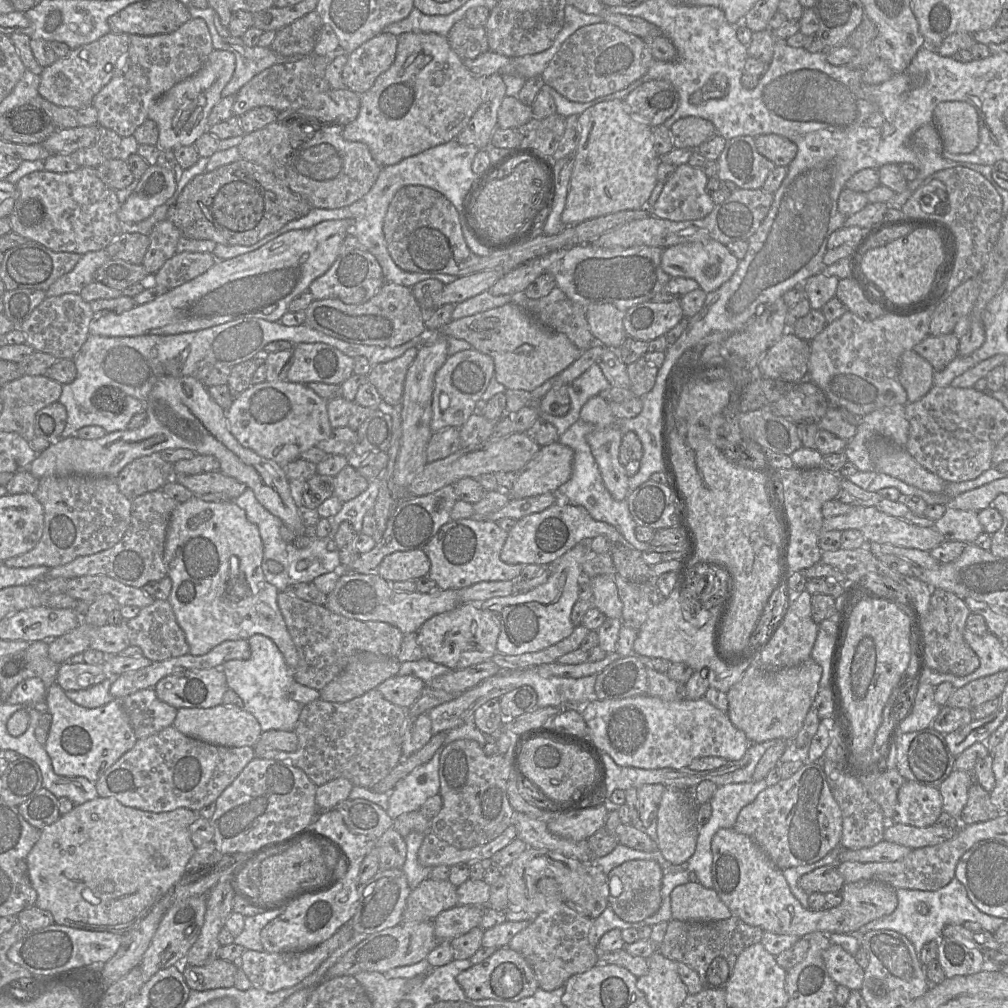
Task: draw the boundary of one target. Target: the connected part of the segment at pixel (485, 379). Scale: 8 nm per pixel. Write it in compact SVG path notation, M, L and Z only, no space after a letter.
M473 348L459 351L448 356L434 377L432 395L432 419L430 427L437 432L448 427L460 428L473 414L477 401L486 391L494 377L495 365L493 359Z

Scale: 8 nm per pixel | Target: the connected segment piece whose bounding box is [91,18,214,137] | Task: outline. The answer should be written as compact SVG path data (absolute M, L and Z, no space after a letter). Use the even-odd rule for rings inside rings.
M191 18L167 34L130 35L128 50L117 72L92 100L98 113L97 124L121 137L133 135L147 119L153 102L175 84L198 73L213 50L208 27L201 18Z

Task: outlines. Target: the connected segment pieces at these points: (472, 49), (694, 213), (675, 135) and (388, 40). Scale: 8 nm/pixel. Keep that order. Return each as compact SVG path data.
M465 18L457 21L446 36L451 48L462 59L474 59L489 50L485 27L474 27Z
M688 163L677 167L652 208L652 215L671 221L689 221L702 219L715 207L707 191L708 177L703 169L691 167Z
M688 116L676 121L670 128L675 148L694 148L707 141L717 130L714 124L704 118Z
M382 32L349 53L342 71L342 79L345 86L359 95L368 91L373 86L377 77L392 65L396 57L397 46L398 36Z

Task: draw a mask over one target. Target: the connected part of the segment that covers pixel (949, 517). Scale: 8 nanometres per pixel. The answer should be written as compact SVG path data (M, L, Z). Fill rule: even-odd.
M948 507L944 515L935 522L935 528L946 541L960 541L973 544L984 531L978 519L978 512Z

